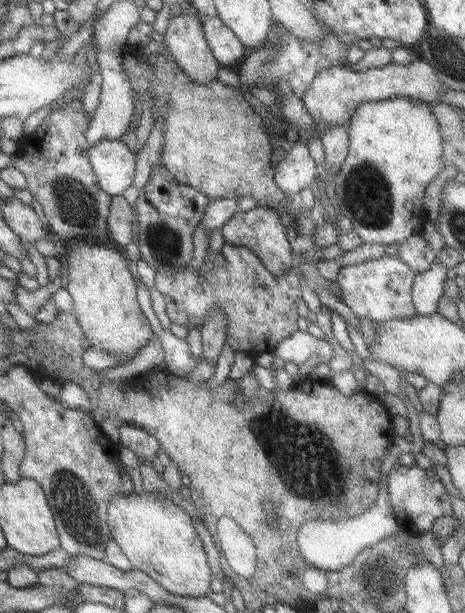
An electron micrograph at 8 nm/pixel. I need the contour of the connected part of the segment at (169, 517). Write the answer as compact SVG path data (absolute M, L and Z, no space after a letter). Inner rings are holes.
M130 493L128 496L117 496L111 502L108 517L112 538L133 570L140 571L160 585L162 589L178 597L205 596L209 592L208 584L212 577L201 539L196 529L192 527L188 514L173 505L170 499L167 500L150 493L141 495Z

